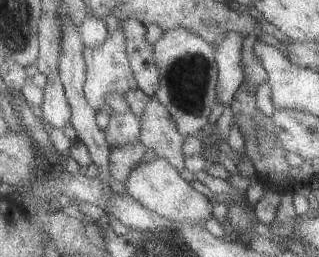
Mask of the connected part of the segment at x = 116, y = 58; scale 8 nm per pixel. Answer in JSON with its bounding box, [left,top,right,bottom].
[84,28,138,112]

